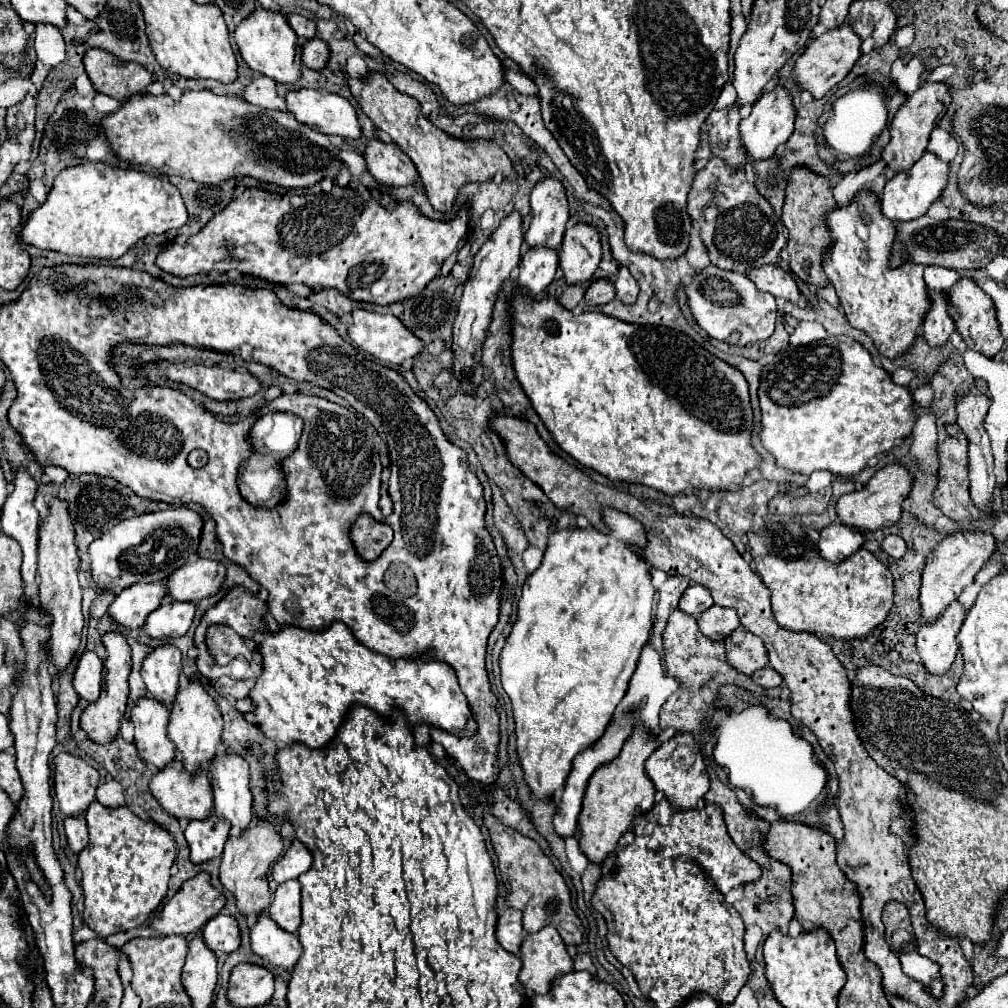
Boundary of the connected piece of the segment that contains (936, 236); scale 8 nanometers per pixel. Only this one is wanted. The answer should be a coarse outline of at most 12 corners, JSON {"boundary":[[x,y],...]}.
{"boundary":[[963,220],[897,222],[889,266],[985,268],[999,236]]}

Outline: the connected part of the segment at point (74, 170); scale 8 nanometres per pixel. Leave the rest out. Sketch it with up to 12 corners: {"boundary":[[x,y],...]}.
{"boundary":[[87,162],[55,178],[23,242],[115,260],[185,222],[167,178]]}

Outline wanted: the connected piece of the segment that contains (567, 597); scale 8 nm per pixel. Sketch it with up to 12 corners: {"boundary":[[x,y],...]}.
{"boundary":[[645,528],[549,536],[499,658],[535,798],[575,836],[653,628]]}

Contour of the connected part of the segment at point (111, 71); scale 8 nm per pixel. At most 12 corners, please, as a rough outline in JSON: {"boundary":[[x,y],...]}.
{"boundary":[[101,48],[83,62],[93,88],[117,100],[143,94],[153,74]]}

